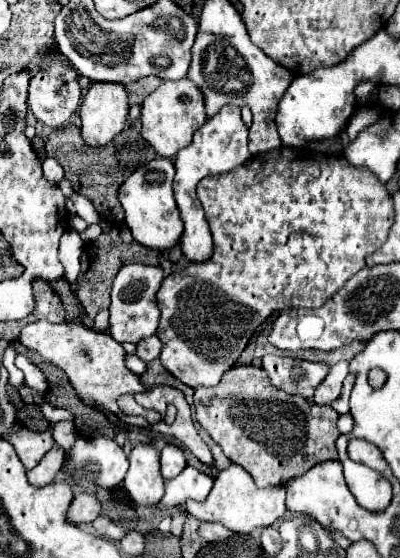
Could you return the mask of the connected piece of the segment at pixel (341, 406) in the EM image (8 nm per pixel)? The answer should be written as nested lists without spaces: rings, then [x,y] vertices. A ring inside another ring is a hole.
[[[348,375],[348,379],[344,381],[344,387],[342,387],[342,393],[338,397],[338,401],[332,401],[332,409],[336,413],[348,413],[348,399],[350,399],[350,389],[352,389],[352,375]]]

